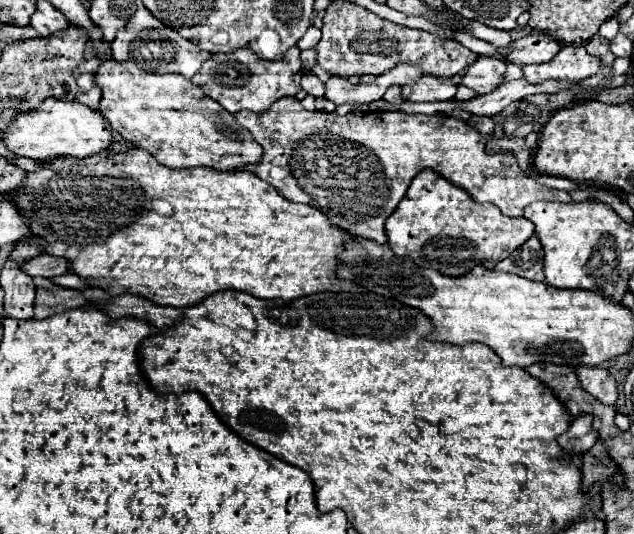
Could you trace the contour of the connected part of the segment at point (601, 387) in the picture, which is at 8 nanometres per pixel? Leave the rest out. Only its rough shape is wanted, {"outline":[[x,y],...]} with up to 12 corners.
{"outline":[[578,368],[582,388],[616,406],[618,388],[604,368]]}

